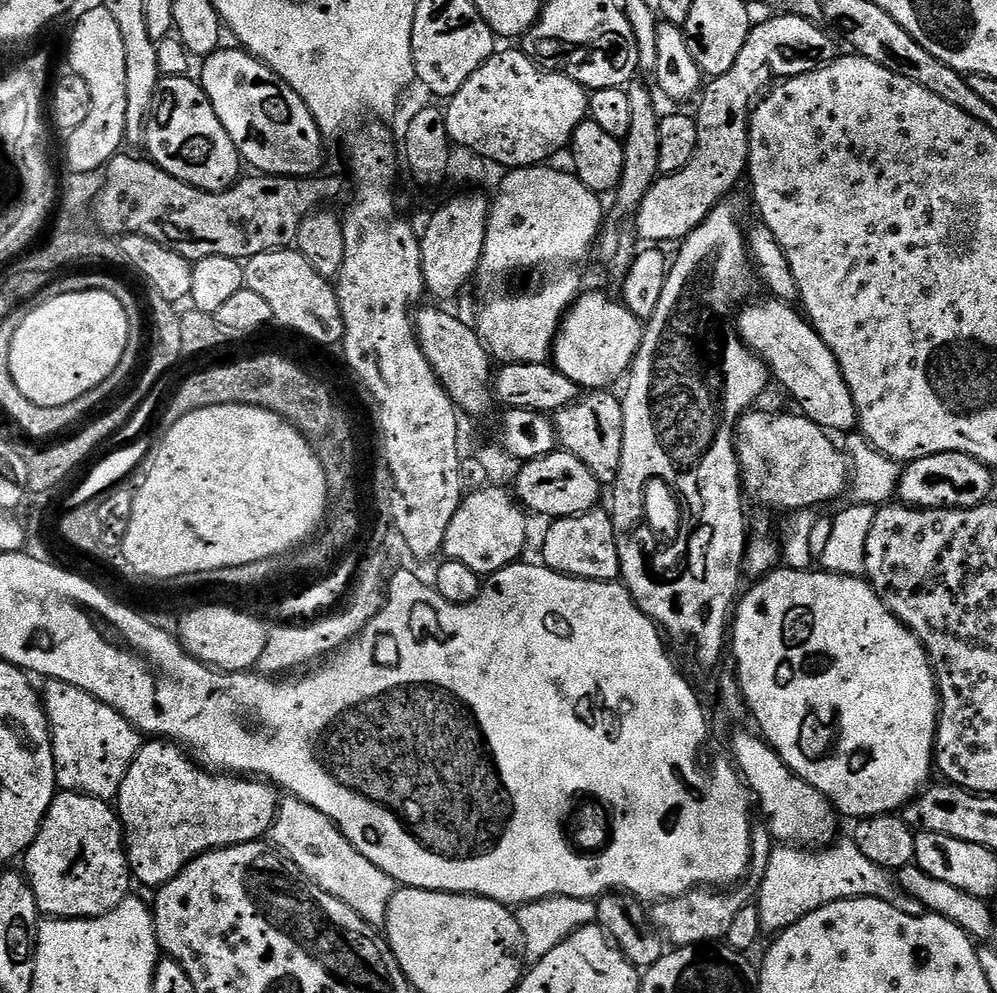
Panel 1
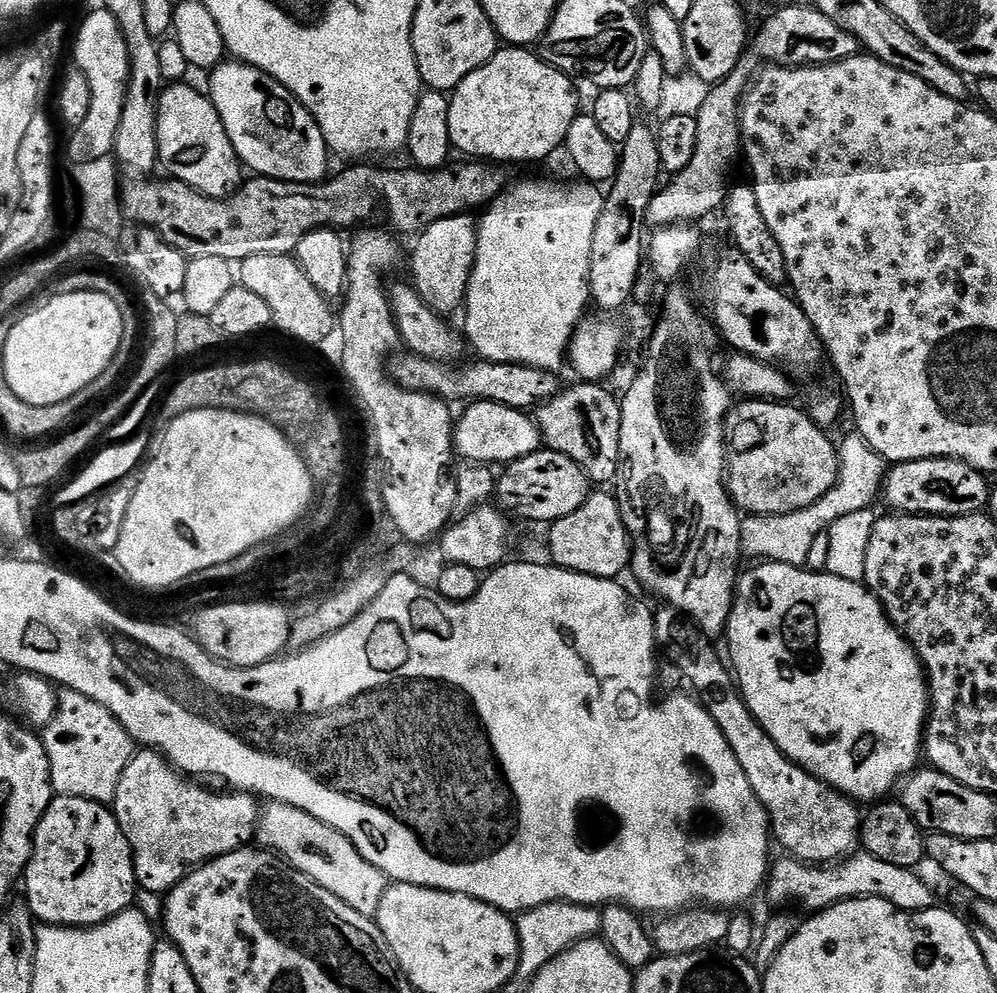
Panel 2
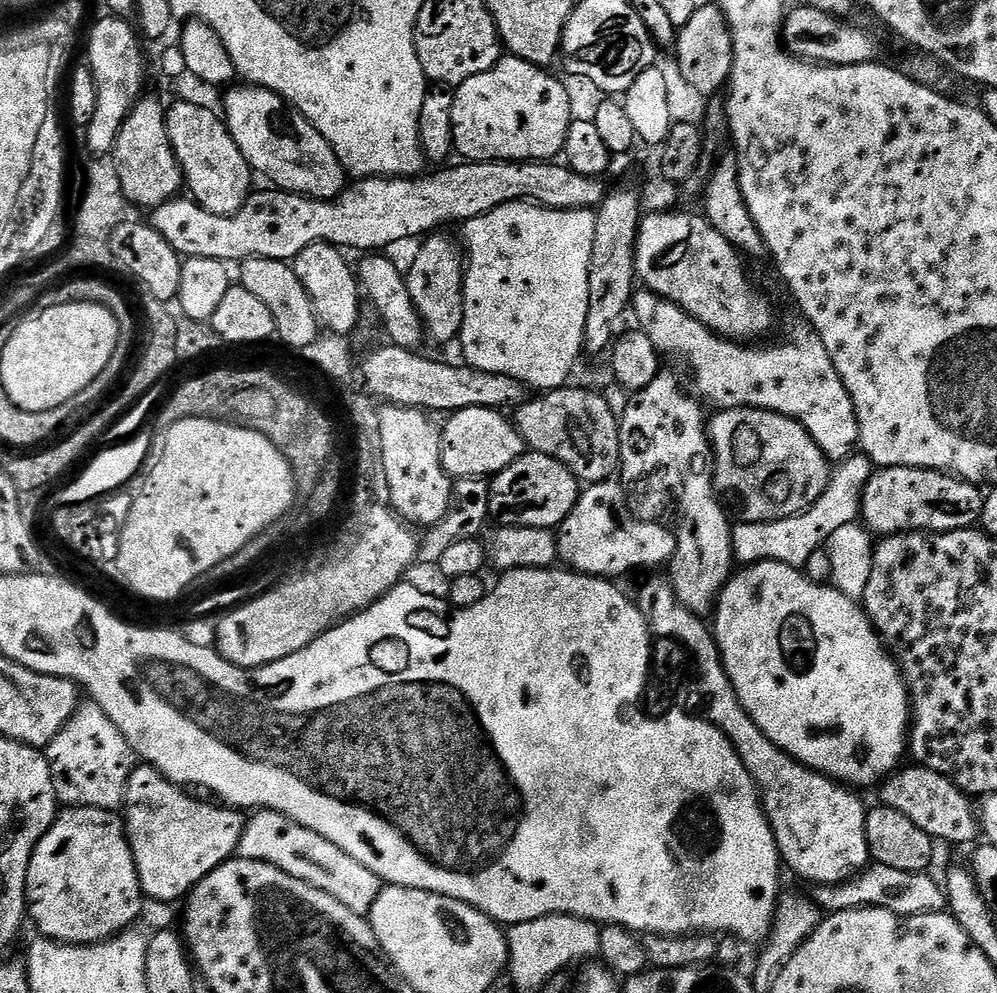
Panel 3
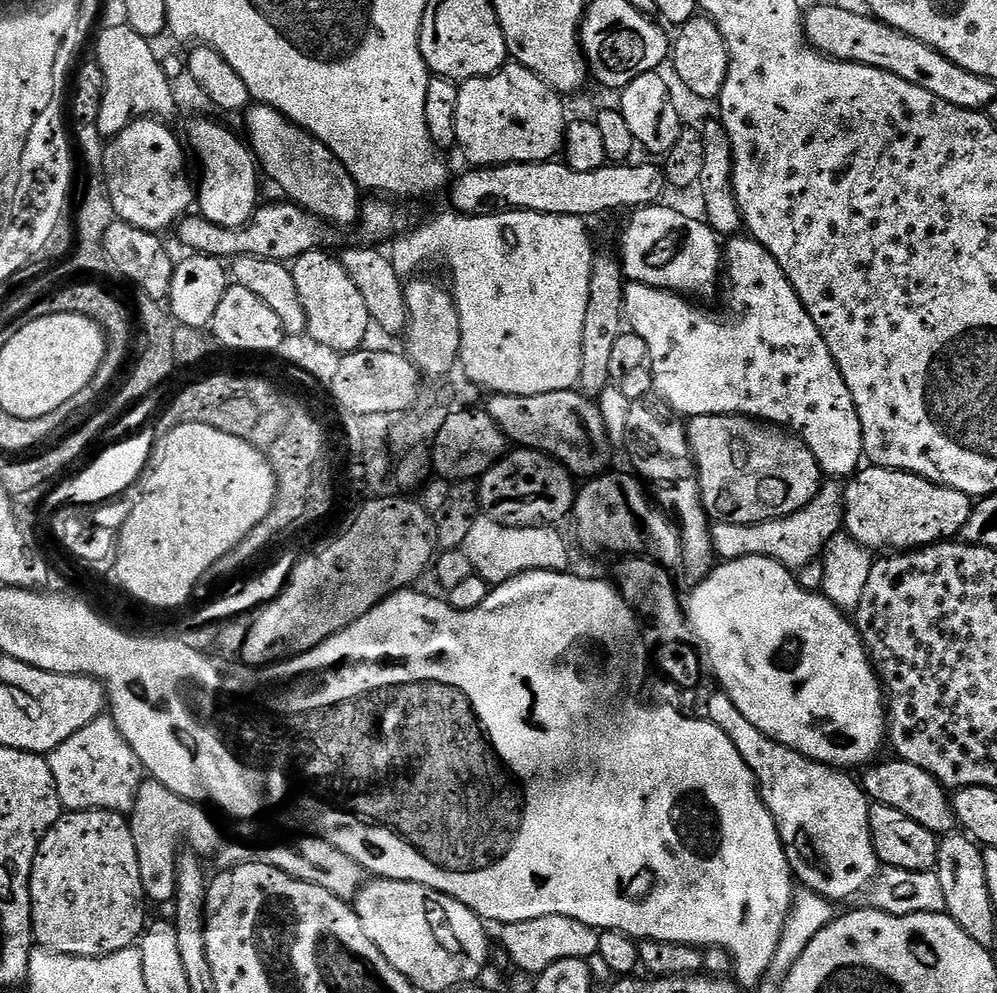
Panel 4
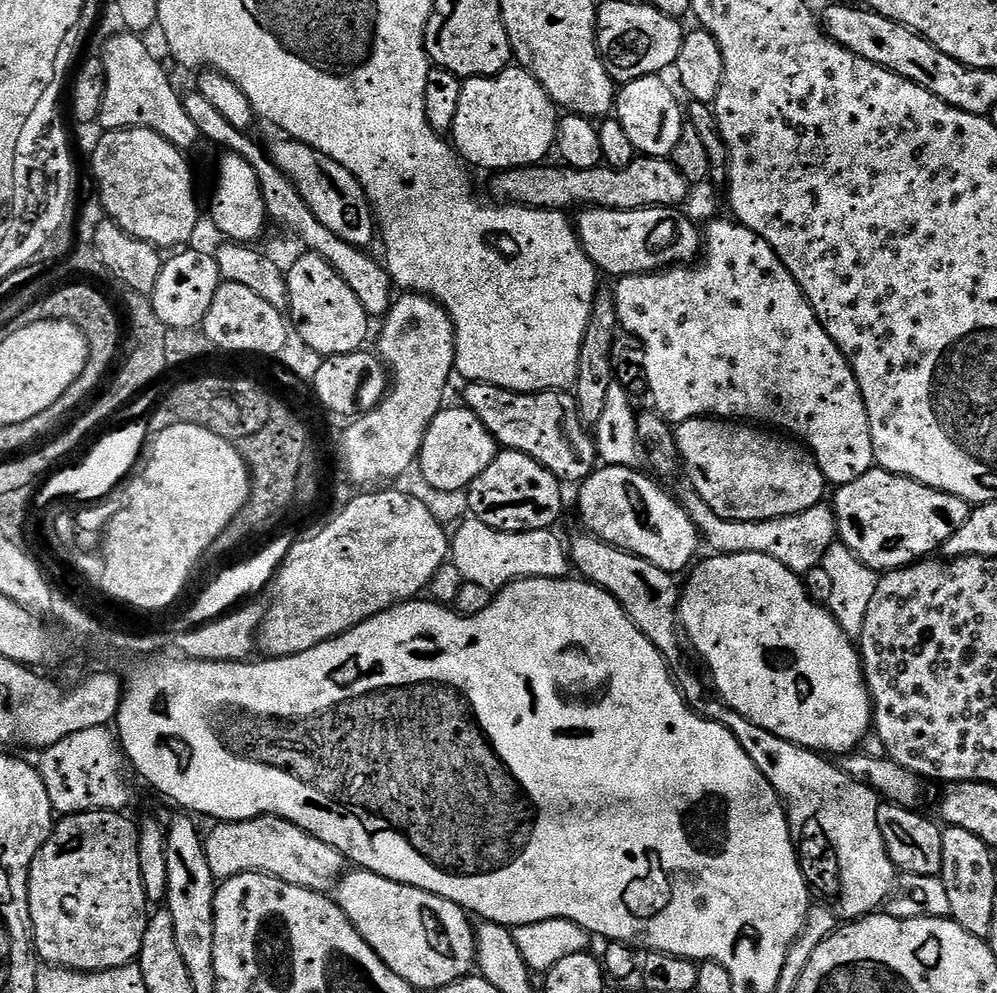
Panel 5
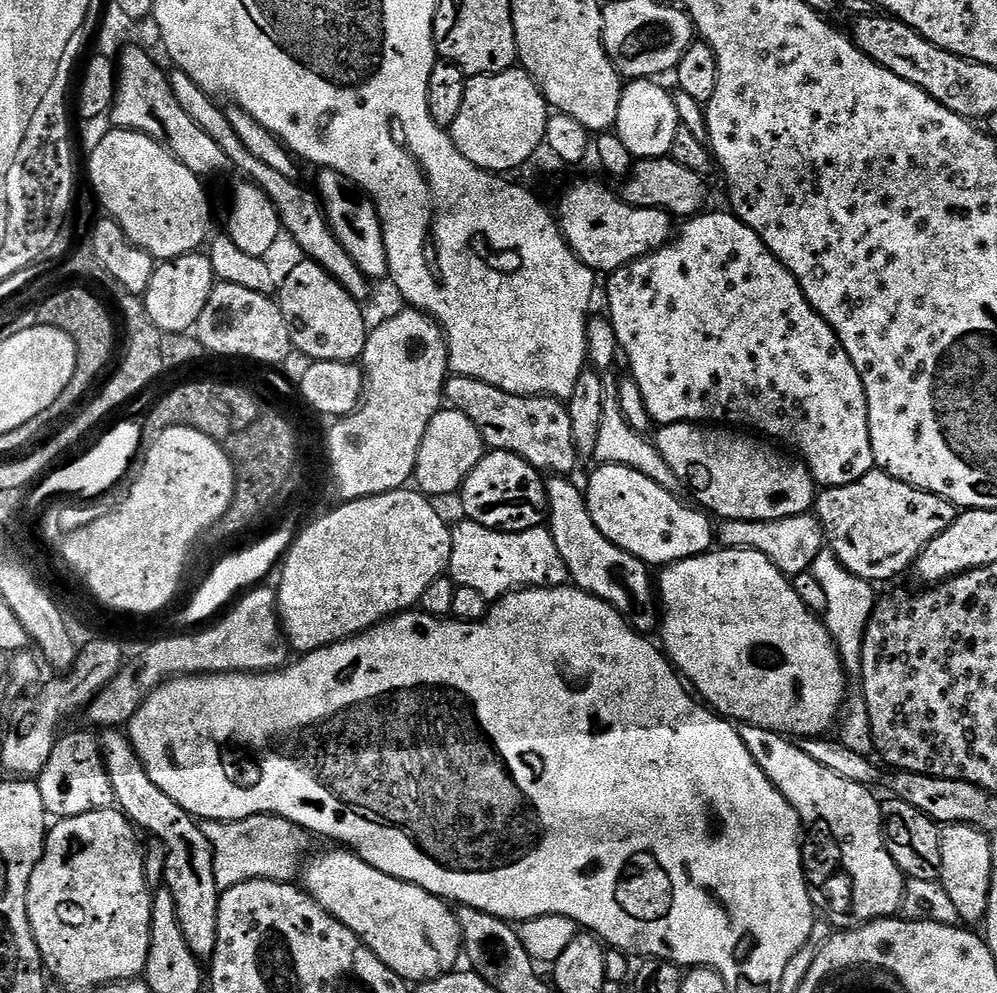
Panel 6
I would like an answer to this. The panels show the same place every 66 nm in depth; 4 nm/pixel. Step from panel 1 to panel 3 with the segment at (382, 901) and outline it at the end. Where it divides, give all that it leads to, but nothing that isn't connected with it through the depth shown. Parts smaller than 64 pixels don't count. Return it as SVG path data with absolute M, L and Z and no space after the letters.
M256 810L247 817L238 856L242 860L261 860L278 866L286 874L326 890L326 894L338 898L346 910L354 910L354 914L363 917L371 913L372 903L378 898L382 887L380 877L362 866L362 862L350 858L350 854L334 846L334 842L322 838L314 830L295 824L281 812Z

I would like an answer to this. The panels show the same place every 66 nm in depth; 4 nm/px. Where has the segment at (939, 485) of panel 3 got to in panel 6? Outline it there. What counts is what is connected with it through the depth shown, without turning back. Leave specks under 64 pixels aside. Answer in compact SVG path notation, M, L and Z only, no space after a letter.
M873 470L858 482L824 488L817 495L814 514L824 528L827 547L858 578L892 580L911 569L916 559L956 520L958 509L946 498L910 486L890 474Z

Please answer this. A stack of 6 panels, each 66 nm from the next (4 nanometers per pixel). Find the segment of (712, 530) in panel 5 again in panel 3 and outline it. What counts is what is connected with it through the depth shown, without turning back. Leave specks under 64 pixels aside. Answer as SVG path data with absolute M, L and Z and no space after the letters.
M853 454L839 461L831 469L826 490L805 512L794 514L774 522L757 524L732 524L732 554L740 566L758 564L761 560L773 560L788 564L792 568L803 569L804 563L814 554L814 550L824 548L830 534L847 524L857 523L860 516L860 499L866 482L872 477L874 465L867 456Z

